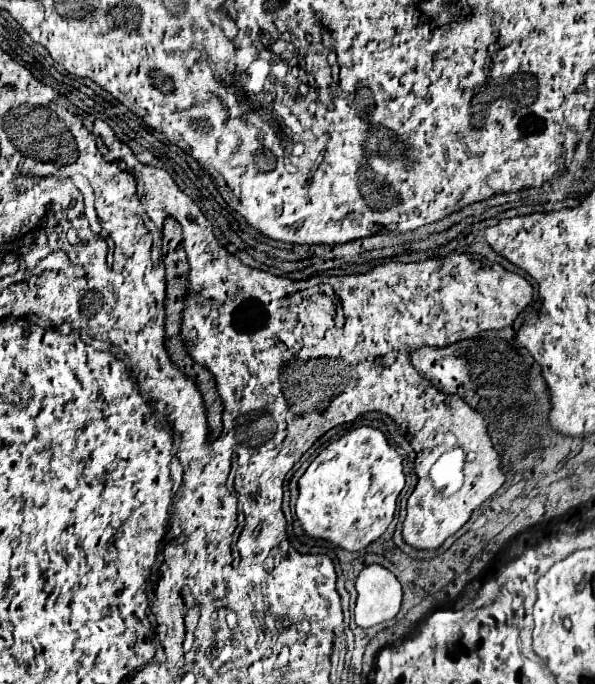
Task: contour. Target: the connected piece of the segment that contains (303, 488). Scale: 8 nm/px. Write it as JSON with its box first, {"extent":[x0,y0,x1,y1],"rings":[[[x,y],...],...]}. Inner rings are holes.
{"extent":[296,426,404,550],"rings":[[[360,426],[328,444],[302,474],[296,518],[312,538],[328,540],[344,550],[362,550],[390,526],[398,494],[404,488],[400,454],[372,426]]]}

